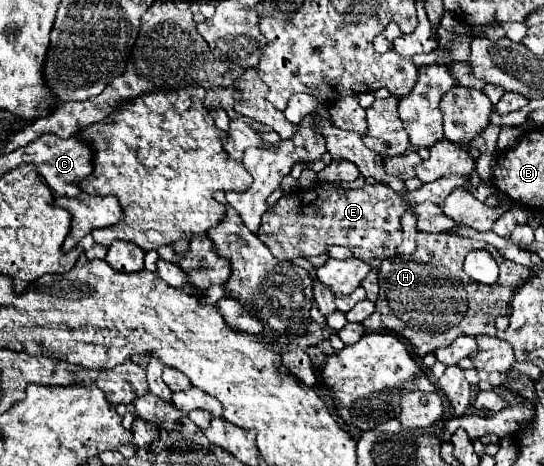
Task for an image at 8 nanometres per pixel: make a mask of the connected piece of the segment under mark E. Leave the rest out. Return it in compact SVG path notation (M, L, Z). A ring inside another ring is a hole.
M439 177L439 181L427 183L421 189L407 191L403 195L397 195L381 183L365 185L363 189L351 191L333 187L331 183L319 183L315 189L283 195L277 205L263 215L257 237L281 261L291 261L299 255L321 255L329 245L343 245L349 247L357 259L363 259L377 269L383 259L395 257L395 247L401 243L399 219L409 205L421 201L441 205L453 189L467 183L469 177Z

